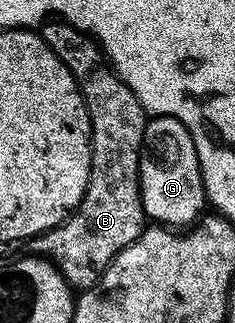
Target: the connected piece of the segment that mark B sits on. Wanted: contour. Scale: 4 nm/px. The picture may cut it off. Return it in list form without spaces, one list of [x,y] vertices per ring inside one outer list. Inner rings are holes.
[[[50,18],[41,25],[40,35],[43,42],[50,47],[68,66],[73,74],[78,88],[82,91],[82,100],[86,103],[86,113],[90,115],[90,181],[82,195],[82,201],[75,206],[74,211],[55,228],[49,228],[28,241],[28,248],[33,255],[43,257],[56,265],[58,272],[68,281],[71,289],[85,290],[99,280],[104,270],[147,227],[148,217],[142,209],[140,198],[140,182],[138,181],[138,167],[142,153],[142,139],[148,113],[142,109],[136,94],[128,90],[128,86],[110,67],[97,40],[86,35],[76,26],[61,18]]]

